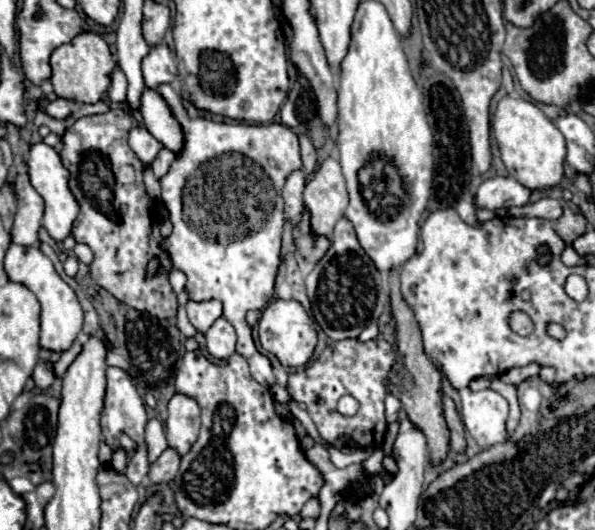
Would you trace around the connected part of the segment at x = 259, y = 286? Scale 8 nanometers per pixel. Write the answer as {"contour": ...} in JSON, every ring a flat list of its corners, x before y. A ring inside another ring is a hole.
{"contour":[[159,85,155,87,155,91,167,101,173,117,181,123,185,135,183,149,177,153,167,175,159,179,161,201,169,209,169,219,173,223,173,233,161,243,161,253,169,255,169,273,177,269,187,275,185,289,191,301,217,299,223,303,223,317,237,331,237,351,247,359,251,367,251,377,259,381,259,385,267,385,269,389,275,385,277,379,273,375,269,359,263,357,253,343,251,327,245,321,245,313,249,309,263,309,273,297,273,283,277,267,281,263,279,249,285,221,281,187,291,171,301,169,299,137,281,123,243,125,215,123,203,117,191,119,181,103,179,93,171,85],[257,159,265,159,265,169],[263,171,267,173,265,223,261,201],[211,241,223,245,215,245]]}

